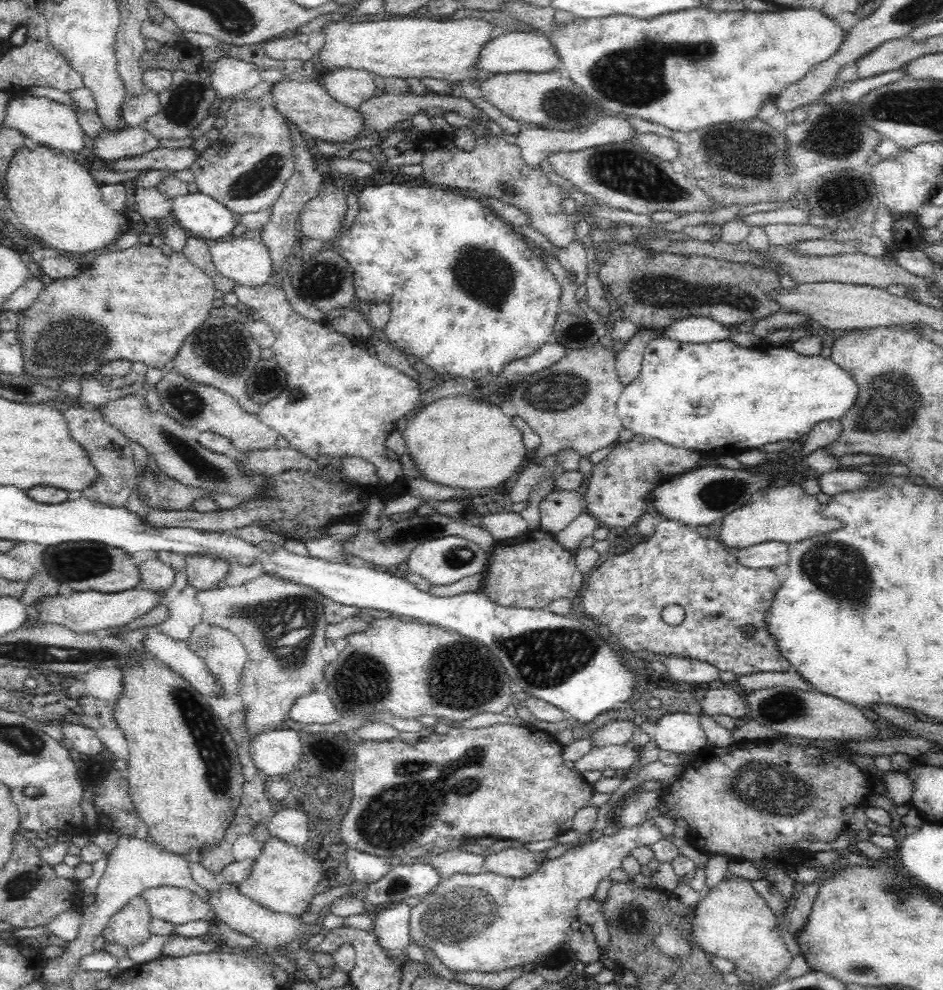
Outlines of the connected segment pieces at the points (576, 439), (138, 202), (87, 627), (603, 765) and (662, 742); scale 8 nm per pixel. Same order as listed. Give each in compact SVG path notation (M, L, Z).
M599 342L588 345L584 349L567 352L562 360L556 361L556 364L528 376L516 388L510 386L506 390L508 398L516 406L517 415L522 416L528 426L540 436L540 444L538 450L534 452L534 458L542 460L548 454L557 454L570 449L585 457L596 450L602 450L606 445L619 442L618 435L623 424L617 413L617 400L623 391L623 384L615 367L615 356L615 352L607 350Z
M155 187L134 189L130 202L134 205L134 211L142 217L155 219L171 218L173 202L170 197L166 197Z
M128 590L125 592L100 593L97 591L77 592L64 598L60 594L47 595L30 604L25 628L48 628L60 626L75 634L102 634L104 630L122 628L147 614L157 603L167 599L150 590Z
M631 743L594 747L582 758L574 760L573 770L582 773L586 770L604 771L612 768L622 774L626 769L637 765L639 749Z
M674 712L662 715L656 722L655 741L658 748L680 754L707 748L706 733L702 730L699 715Z

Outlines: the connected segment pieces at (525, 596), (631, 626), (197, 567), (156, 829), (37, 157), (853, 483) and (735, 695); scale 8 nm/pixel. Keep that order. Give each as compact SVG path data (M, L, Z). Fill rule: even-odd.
M542 528L495 541L490 553L487 566L480 573L480 591L493 604L544 610L555 600L572 602L581 594L584 577L577 568L574 552L562 547L553 533L544 532Z
M664 519L654 526L654 534L642 536L640 542L625 554L608 558L602 566L590 574L586 591L582 593L584 614L593 617L596 625L606 625L612 637L624 643L630 652L649 650L656 654L689 656L707 662L718 670L728 670L735 675L754 672L788 672L792 670L789 660L776 647L775 638L768 633L766 614L772 608L772 600L780 590L776 574L768 568L748 568L740 565L734 554L723 544L714 542L688 529L677 520ZM675 604L686 611L686 618L679 626L669 626L662 618L666 606ZM752 624L756 633L753 638L742 635L742 626Z
M188 556L185 560L188 583L198 591L215 588L232 565L230 561L212 556Z
M137 646L137 648L140 651L140 659L143 659L143 663L123 668L124 694L118 700L113 712L116 726L122 729L129 746L128 769L125 772L125 777L129 782L129 795L135 806L135 811L138 812L138 816L146 824L150 841L154 846L172 854L178 853L188 856L194 849L202 854L206 849L215 847L226 838L229 824L235 819L235 810L241 805L241 794L243 793L245 780L241 771L237 744L233 738L230 738L231 734L228 734L228 730L222 725L221 720L214 714L209 700L204 699L187 680L184 680L172 669L166 667L164 663L158 661L154 655L141 651L140 646Z
M44 145L34 151L24 147L18 150L18 154L10 161L5 176L5 186L9 208L18 217L24 230L38 236L49 251L56 249L64 253L82 255L100 248L107 250L122 234L120 224L124 220L119 212L110 209L104 203L101 184L94 180L84 165L75 161L69 154L54 156L50 148Z
M847 469L834 470L818 474L817 484L820 492L834 496L838 492L848 492L848 490L856 490L862 486L874 486L870 483L870 475L857 471L848 471Z
M726 686L722 690L705 691L704 700L698 700L701 714L713 716L731 716L740 718L747 715L744 695L736 689Z

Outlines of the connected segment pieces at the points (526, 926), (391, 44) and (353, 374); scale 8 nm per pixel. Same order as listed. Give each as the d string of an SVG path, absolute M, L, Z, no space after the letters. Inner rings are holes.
M646 819L634 828L621 827L618 834L612 836L598 834L587 838L559 857L544 859L536 871L524 878L508 878L484 872L442 878L432 892L410 908L407 956L416 962L424 962L426 954L433 953L455 974L500 972L533 963L556 945L570 944L574 932L570 925L577 920L578 903L593 898L598 884L608 879L613 870L622 866L622 860L630 851L636 847L655 844L662 838L662 831L653 821Z
M398 16L396 19L370 22L328 22L328 26L320 29L324 33L324 41L316 57L330 71L364 70L373 76L398 79L434 78L448 82L468 81L476 79L477 63L480 50L491 40L492 24L488 21L468 17L462 20L446 20L428 16L424 19Z
M235 283L232 292L238 297L239 302L246 304L256 317L264 319L274 331L276 338L271 346L272 357L276 359L278 366L287 372L285 389L276 398L261 405L261 409L257 412L260 420L268 425L268 428L286 438L292 451L304 457L315 461L319 457L326 457L330 459L330 463L332 459L340 459L341 463L344 457L361 458L374 465L376 474L388 483L406 478L402 473L400 461L386 458L384 442L388 434L398 429L400 418L413 408L422 405L418 380L380 362L376 356L370 356L363 343L336 332L336 329L331 328L325 320L309 320L296 313L282 289L267 284L249 287Z

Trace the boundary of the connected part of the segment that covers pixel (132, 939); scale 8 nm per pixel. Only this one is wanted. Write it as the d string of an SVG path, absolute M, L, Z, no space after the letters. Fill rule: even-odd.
M140 896L134 897L109 918L101 935L105 942L119 944L130 950L145 943L152 936L149 931L151 920L146 901Z

